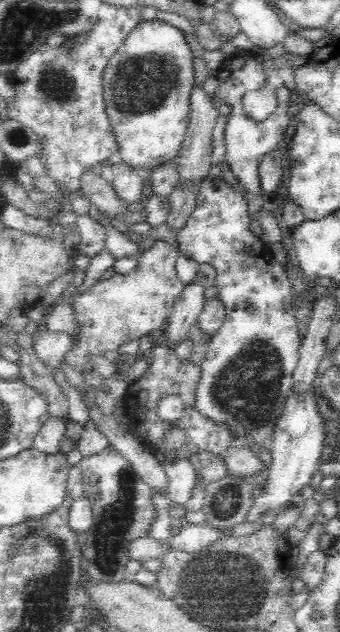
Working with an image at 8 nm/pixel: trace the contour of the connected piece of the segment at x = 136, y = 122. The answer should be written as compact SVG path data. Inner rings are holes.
M152 20L142 21L136 26L128 37L126 37L126 40L120 45L120 48L114 53L114 56L108 60L103 73L105 113L107 114L112 134L114 134L114 139L116 140L116 156L120 161L124 162L126 166L130 166L132 169L151 169L152 171L156 169L156 167L160 167L160 165L174 160L179 154L188 126L190 89L192 89L192 85L194 84L193 59L194 55L191 53L191 49L185 41L185 37L181 30L172 27L172 25Z

